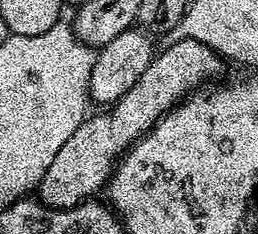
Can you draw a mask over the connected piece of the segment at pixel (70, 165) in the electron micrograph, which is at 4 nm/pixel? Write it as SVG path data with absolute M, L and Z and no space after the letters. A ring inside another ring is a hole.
M178 37L165 51L154 53L147 72L135 80L133 87L113 103L105 114L90 113L85 121L71 132L67 144L59 148L51 168L43 176L39 187L40 201L46 206L62 210L88 202L106 189L113 168L122 154L138 142L149 129L178 102L189 97L202 84L208 83L221 70L223 59L208 44L199 44L199 40Z

